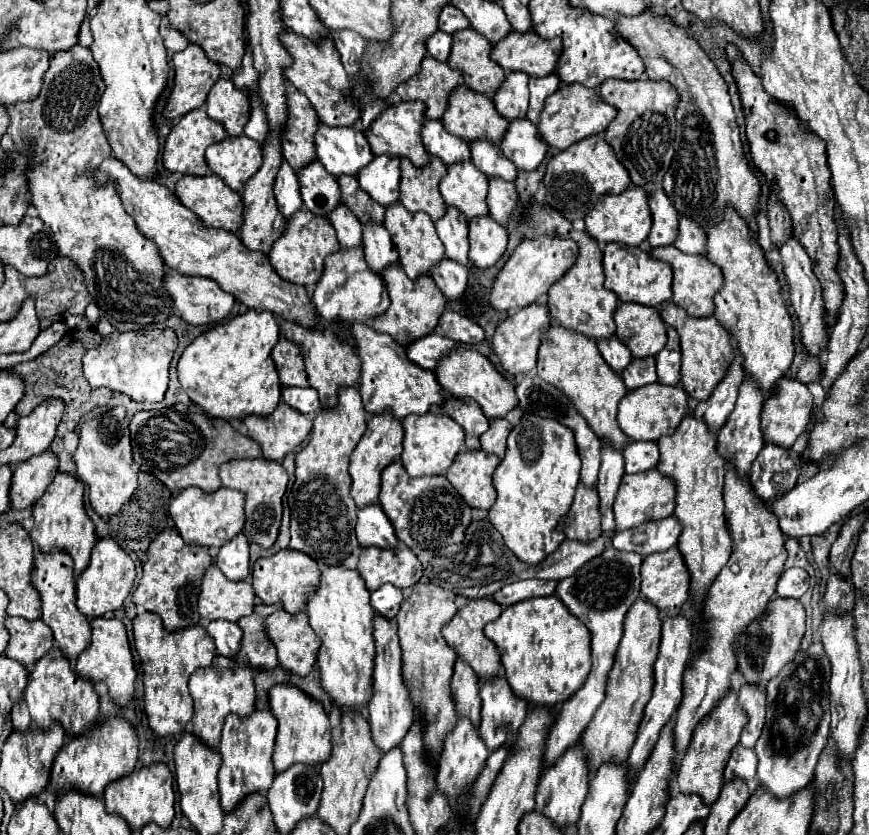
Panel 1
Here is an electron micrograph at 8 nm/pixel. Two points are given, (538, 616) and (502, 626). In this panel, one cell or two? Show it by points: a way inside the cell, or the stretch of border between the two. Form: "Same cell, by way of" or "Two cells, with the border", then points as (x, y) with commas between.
Same cell, by way of (507, 633)

